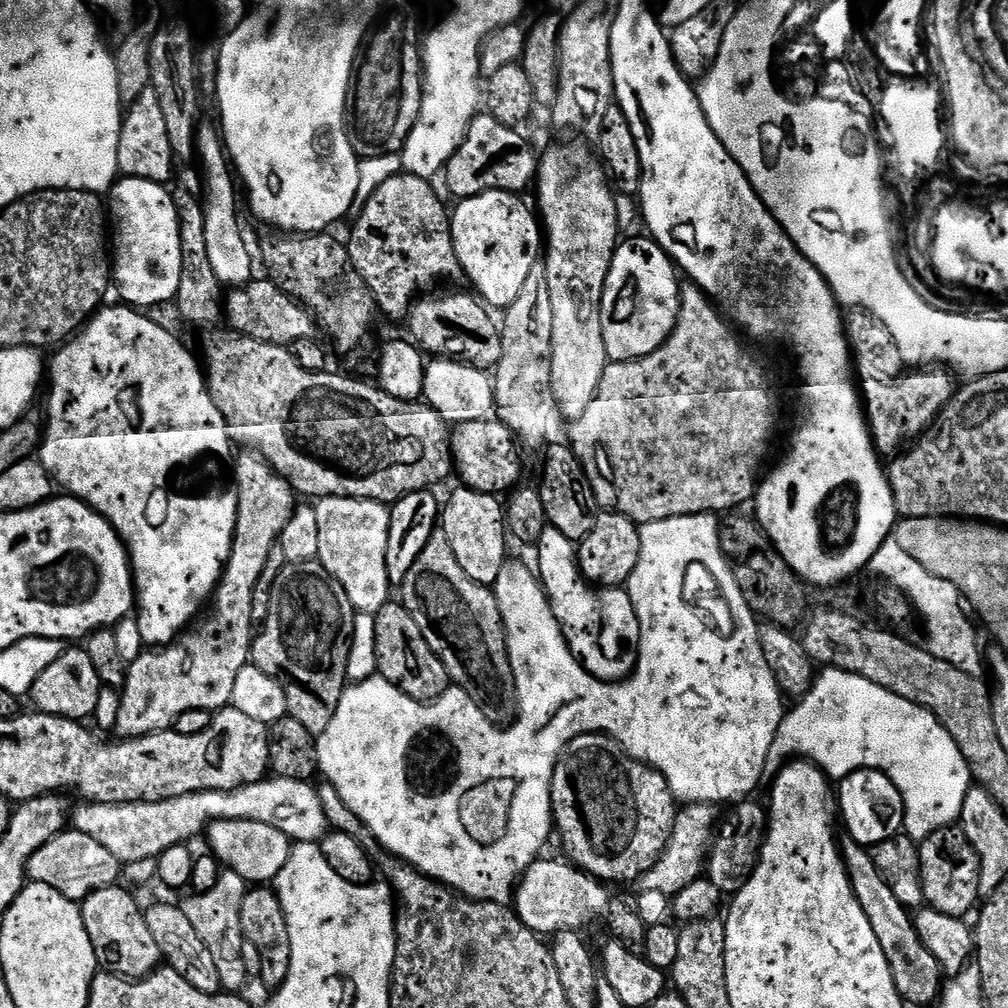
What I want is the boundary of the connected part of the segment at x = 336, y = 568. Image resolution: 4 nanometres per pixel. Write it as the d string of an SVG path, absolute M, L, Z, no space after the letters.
M321 496L314 504L318 514L318 559L323 568L346 590L357 613L375 613L389 603L386 550L392 513L389 505L373 500Z

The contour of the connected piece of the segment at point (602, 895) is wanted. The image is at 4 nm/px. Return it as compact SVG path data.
M536 859L524 871L514 893L514 911L531 932L535 932L544 938L551 938L558 932L583 929L583 924L588 923L594 916L603 917L607 913L610 899L607 883L597 880L595 876L589 876L587 872L581 872L579 868L563 859L560 859L561 861L544 859Z

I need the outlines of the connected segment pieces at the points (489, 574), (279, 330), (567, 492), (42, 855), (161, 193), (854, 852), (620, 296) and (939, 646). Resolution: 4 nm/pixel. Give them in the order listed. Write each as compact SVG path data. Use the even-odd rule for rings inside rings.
M463 486L457 488L457 492L449 498L448 504L446 500L442 508L442 535L448 540L450 550L454 550L458 566L462 566L462 570L466 570L474 582L495 585L509 555L505 505L501 501L499 504L496 501L499 499L491 492L479 492Z
M253 278L249 284L233 287L229 292L232 293L229 296L227 293L222 312L231 331L240 332L258 342L285 346L298 342L298 338L313 338L317 335L318 325L312 313L299 300L287 296L272 280Z
M564 442L555 444L543 453L544 473L540 476L538 491L542 498L542 506L546 506L549 525L562 530L562 534L566 534L568 540L579 542L586 538L586 534L590 534L590 530L594 530L594 522L598 515L596 495L586 478L586 470L582 462L578 462L572 447Z
M65 830L46 842L34 854L28 863L27 879L34 884L54 886L66 898L82 902L94 890L113 887L120 876L122 865L102 842L94 842L90 834L75 830Z
M124 176L117 179L116 183L110 189L110 197L112 196L112 204L110 200L110 220L114 225L114 231L110 236L110 248L114 253L112 256L112 274L114 277L115 291L120 291L120 296L125 305L131 306L137 310L145 310L152 306L162 303L167 305L169 302L175 301L178 294L178 282L182 282L182 242L180 241L180 223L178 222L178 214L176 213L176 202L173 193L163 183L158 181L146 181L138 177Z
M844 834L839 837L838 847L844 865L848 867L854 898L858 898L858 906L862 906L862 911L866 913L870 927L878 937L878 946L882 946L882 954L886 954L886 962L890 966L890 974L894 978L898 994L905 1005L932 1006L942 991L942 973L934 954L930 954L930 950L922 946L922 938L918 938L913 913L902 902L898 902L898 898L894 898L894 890L886 886L886 880L874 866L872 853L865 845L854 842L854 838Z
M641 234L633 240L621 239L616 245L616 253L606 278L606 286L600 303L602 314L602 338L606 342L606 354L609 361L640 360L654 354L658 346L667 342L668 336L680 317L680 290L682 280L671 256L647 235Z
M895 538L882 542L882 546L874 554L870 568L882 579L889 580L888 584L893 589L903 593L915 615L924 619L924 632L928 635L926 647L930 654L934 654L934 658L942 658L942 662L950 662L950 666L958 666L958 670L966 670L966 674L971 676L985 675L986 652L983 647L980 649L977 625L966 611L965 601L958 589L946 582L946 578L934 578L934 574L930 574L930 570L926 570L922 562L917 562L911 554L902 550L902 546L898 546Z

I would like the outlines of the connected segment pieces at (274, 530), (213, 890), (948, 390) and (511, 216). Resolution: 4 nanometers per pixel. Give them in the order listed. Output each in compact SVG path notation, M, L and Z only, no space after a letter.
M244 450L234 460L234 484L238 489L238 522L234 530L232 553L228 565L220 575L220 582L210 600L208 617L199 621L200 629L185 631L171 644L155 650L144 650L136 661L128 664L128 674L124 677L124 686L120 692L118 718L114 729L117 737L132 740L136 736L149 736L155 732L167 732L176 720L186 714L186 710L206 710L215 713L227 708L232 703L234 682L238 679L238 670L250 662L254 625L250 618L250 606L254 602L254 585L266 567L270 550L280 543L280 535L286 530L286 522L296 513L298 507L297 493L268 464L268 459L261 452Z
M223 869L216 882L208 891L189 895L182 907L186 918L190 918L194 930L198 930L198 938L206 942L206 950L214 957L214 966L218 966L218 978L221 989L236 994L248 980L248 964L244 961L246 941L242 934L242 898L246 891L246 883L234 870Z
M928 366L923 370L909 371L896 380L863 381L862 403L868 417L868 427L872 430L872 441L876 443L881 457L895 457L901 449L919 440L935 425L940 412L952 401L958 388L951 375L953 373L947 367Z
M483 192L459 201L450 212L454 250L463 275L476 287L475 295L492 310L512 305L526 283L530 266L542 256L541 221L520 199L515 192Z

